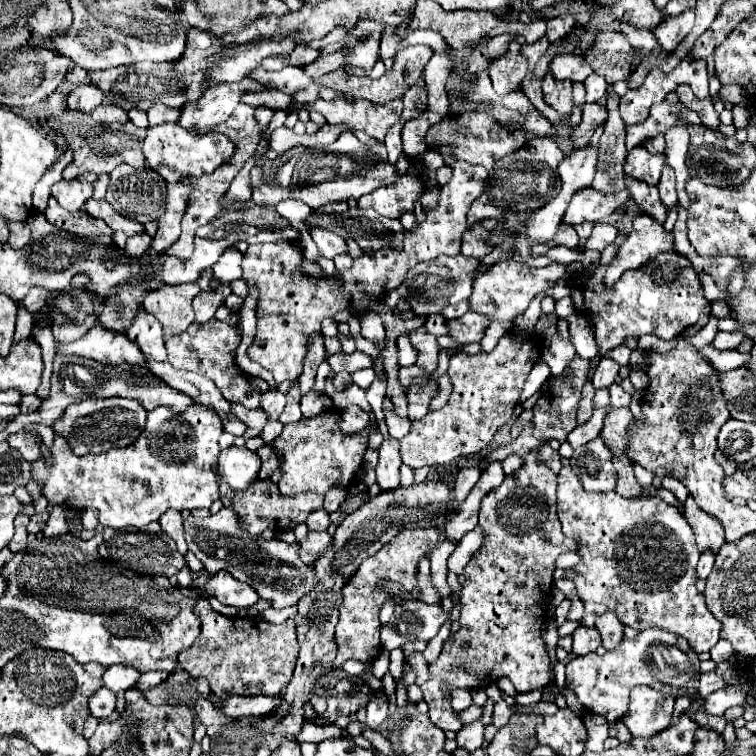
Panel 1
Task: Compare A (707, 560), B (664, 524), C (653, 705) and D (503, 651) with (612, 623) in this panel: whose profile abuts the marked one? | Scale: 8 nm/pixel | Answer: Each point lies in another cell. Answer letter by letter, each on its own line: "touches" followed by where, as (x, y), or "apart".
A: apart
B: touches (614, 613)
C: apart
D: apart

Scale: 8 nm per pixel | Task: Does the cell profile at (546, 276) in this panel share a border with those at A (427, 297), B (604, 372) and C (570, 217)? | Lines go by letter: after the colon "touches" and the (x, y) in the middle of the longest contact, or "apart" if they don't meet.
A: touches (472, 286)
B: apart
C: apart

